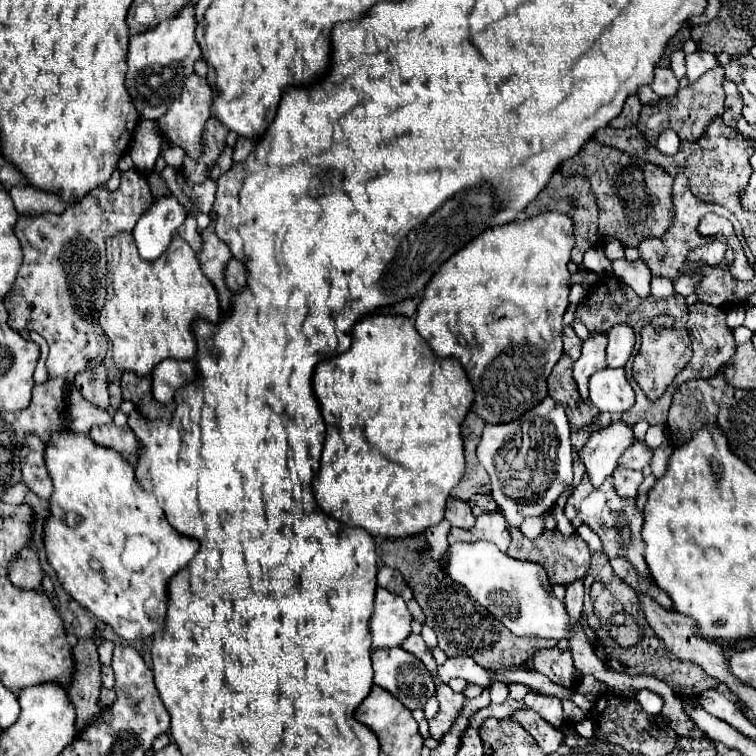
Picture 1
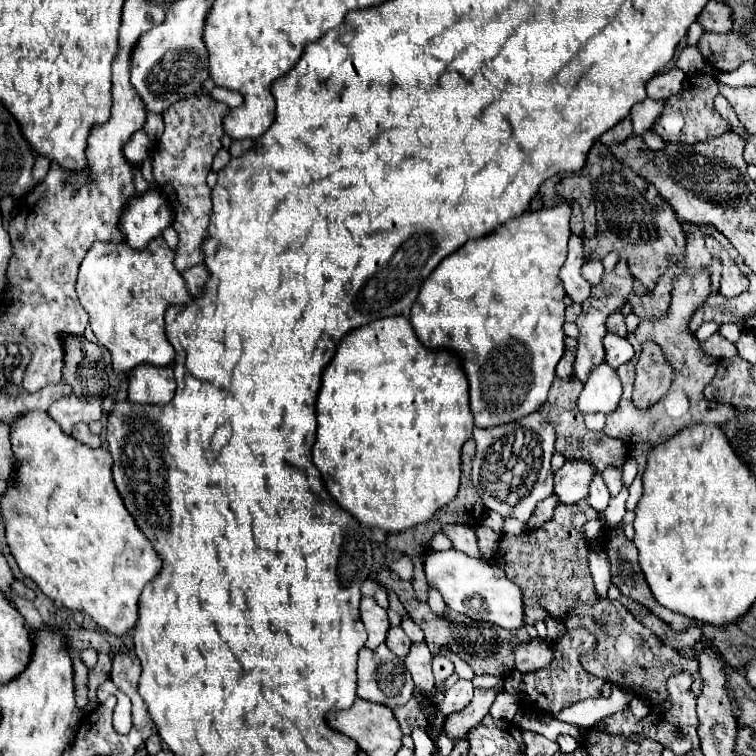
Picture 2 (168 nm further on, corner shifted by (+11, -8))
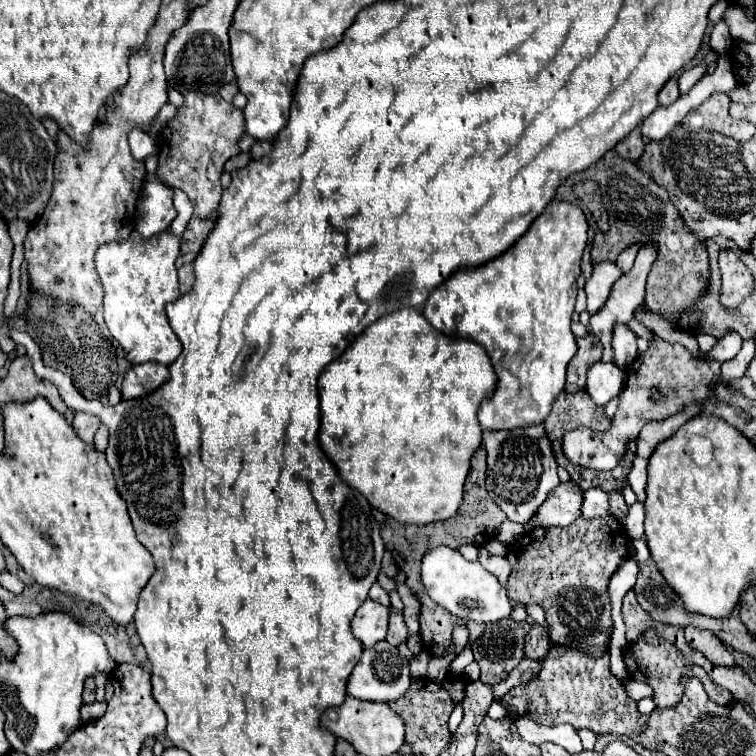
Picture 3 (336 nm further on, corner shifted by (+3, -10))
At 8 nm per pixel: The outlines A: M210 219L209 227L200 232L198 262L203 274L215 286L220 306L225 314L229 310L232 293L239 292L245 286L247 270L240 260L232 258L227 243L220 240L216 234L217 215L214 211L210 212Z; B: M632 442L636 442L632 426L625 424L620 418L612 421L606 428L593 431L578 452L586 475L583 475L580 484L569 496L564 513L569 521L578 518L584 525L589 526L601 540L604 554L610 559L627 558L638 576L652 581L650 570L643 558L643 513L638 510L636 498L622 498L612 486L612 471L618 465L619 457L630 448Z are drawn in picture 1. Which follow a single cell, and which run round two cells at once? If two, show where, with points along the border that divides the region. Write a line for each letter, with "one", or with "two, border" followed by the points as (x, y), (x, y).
A: two, border (231, 257), (224, 265), (222, 271), (223, 283), (231, 293)
B: two, border (586, 474), (587, 479), (594, 487), (600, 485), (608, 476), (610, 477)

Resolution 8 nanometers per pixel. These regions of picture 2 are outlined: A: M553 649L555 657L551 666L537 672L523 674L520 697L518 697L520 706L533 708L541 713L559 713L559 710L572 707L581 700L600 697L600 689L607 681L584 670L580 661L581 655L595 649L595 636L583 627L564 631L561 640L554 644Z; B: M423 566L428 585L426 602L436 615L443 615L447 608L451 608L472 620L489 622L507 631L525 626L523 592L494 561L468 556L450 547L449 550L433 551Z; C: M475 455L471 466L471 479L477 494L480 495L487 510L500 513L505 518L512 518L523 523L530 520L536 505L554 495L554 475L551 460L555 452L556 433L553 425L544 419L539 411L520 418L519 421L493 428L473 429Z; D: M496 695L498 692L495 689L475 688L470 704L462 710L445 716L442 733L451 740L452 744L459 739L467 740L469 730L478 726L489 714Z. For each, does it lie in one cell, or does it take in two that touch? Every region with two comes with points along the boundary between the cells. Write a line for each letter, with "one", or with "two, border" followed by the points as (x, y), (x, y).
A: one
B: two, border (428, 585), (432, 586), (440, 594), (447, 607)
C: one
D: one

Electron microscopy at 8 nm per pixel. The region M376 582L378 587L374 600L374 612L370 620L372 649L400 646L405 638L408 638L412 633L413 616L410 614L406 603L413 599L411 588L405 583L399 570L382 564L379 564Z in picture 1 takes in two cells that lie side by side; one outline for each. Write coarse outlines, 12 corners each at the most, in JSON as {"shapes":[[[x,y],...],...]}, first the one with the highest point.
{"shapes":[[[379,564],[378,587],[413,599],[410,586],[395,568]],[[377,587],[372,649],[400,646],[413,616],[398,595]]]}

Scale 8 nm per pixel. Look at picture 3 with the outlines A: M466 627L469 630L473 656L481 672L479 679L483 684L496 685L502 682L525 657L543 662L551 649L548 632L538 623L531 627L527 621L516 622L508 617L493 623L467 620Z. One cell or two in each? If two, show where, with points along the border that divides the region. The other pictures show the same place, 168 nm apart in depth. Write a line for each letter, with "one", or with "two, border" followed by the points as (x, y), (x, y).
A: two, border (530, 626), (524, 636), (523, 651), (525, 656)

